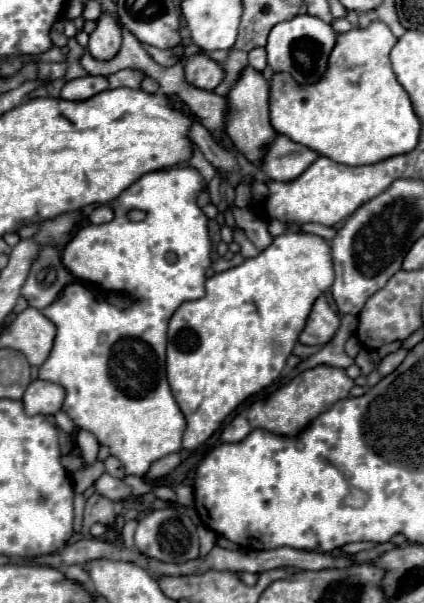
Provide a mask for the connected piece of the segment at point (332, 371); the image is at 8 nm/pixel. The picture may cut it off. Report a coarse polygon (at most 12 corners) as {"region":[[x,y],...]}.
{"region":[[319,365],[249,407],[251,427],[297,435],[349,397],[345,369]]}

